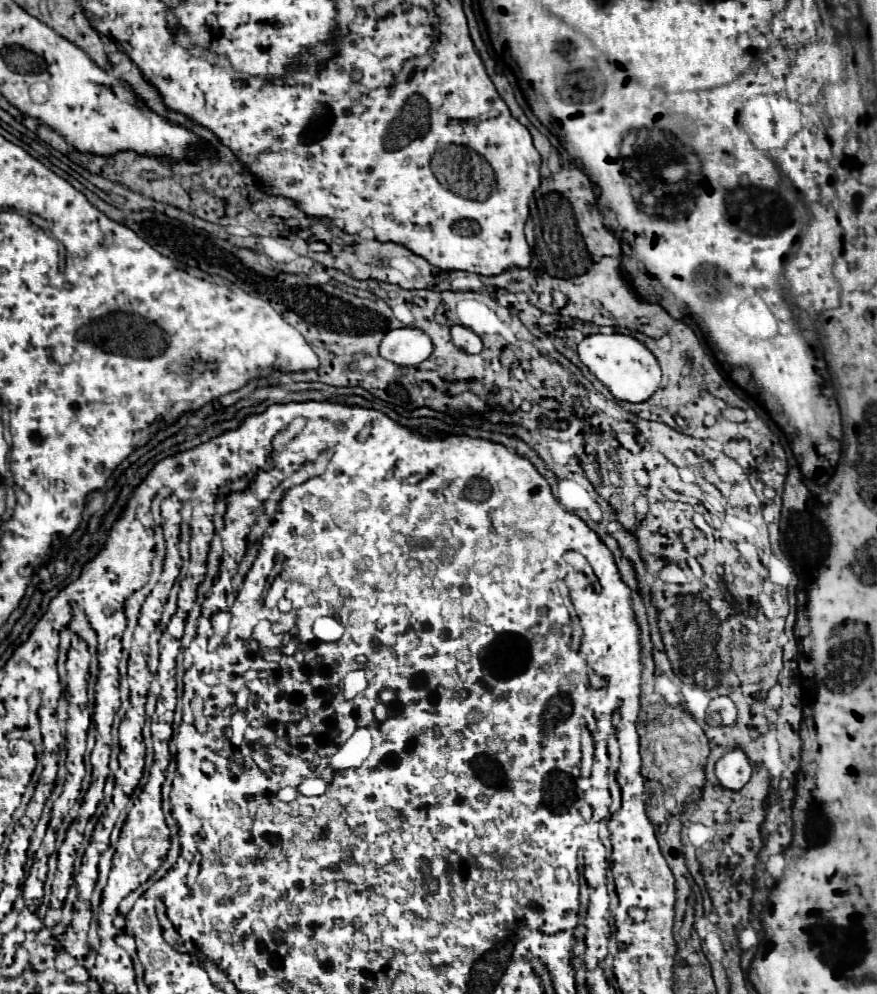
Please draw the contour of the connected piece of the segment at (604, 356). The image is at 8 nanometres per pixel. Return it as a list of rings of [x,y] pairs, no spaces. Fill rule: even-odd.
[[[592,334],[578,344],[578,358],[610,390],[616,400],[646,402],[660,386],[660,366],[654,354],[636,338],[626,334]]]

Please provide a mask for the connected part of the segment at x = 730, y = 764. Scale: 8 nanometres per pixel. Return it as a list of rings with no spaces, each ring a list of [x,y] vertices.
[[[740,748],[730,750],[716,762],[716,778],[728,790],[740,790],[750,780],[750,774],[752,766]]]

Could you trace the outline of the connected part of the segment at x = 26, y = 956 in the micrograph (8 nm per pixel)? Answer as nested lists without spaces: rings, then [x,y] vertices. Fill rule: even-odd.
[[[19,947],[15,954],[15,961],[12,966],[7,967],[6,977],[14,978],[22,974],[22,972],[29,968],[30,954],[23,947]]]

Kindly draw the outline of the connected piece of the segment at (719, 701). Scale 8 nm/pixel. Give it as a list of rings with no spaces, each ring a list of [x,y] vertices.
[[[718,696],[708,706],[708,724],[728,726],[736,722],[736,706],[728,696]]]

